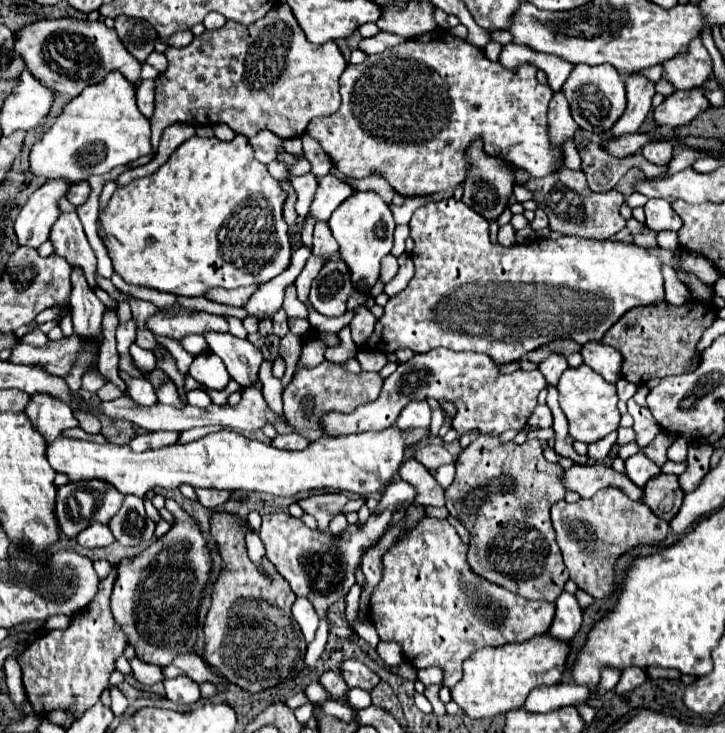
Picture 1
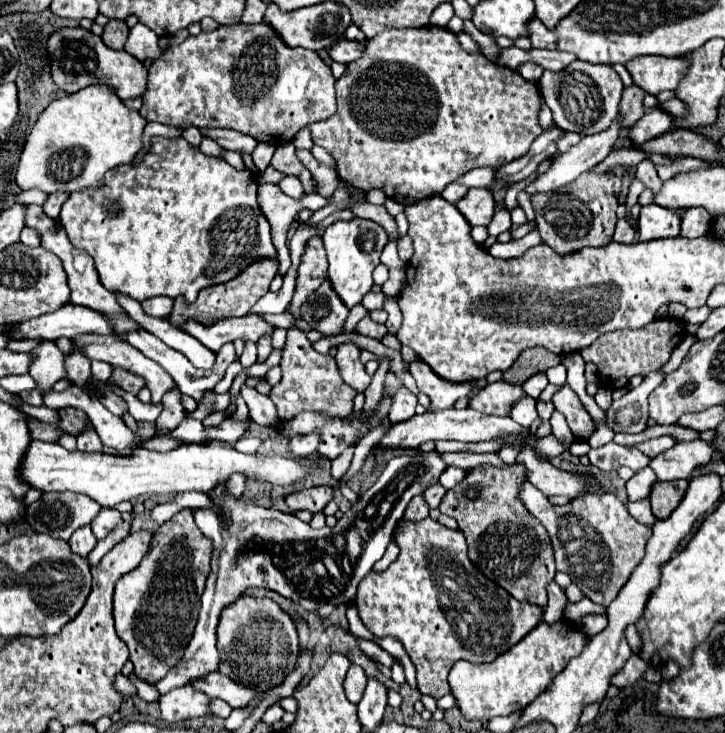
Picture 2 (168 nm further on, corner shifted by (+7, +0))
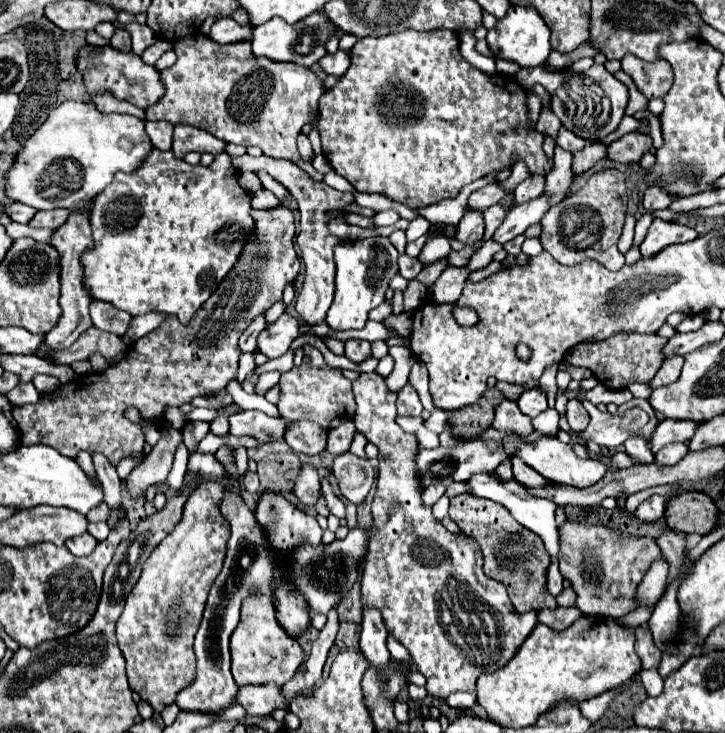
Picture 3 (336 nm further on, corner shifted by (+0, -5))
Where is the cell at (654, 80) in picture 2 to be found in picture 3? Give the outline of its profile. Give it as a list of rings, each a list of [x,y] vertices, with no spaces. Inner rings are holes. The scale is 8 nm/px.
[[[623,56],[621,70],[633,78],[645,98],[663,98],[671,88],[673,72],[665,60],[643,62],[635,56]]]

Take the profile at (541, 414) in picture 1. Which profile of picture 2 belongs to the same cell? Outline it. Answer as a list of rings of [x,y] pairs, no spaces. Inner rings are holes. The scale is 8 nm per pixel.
[[[520,399],[512,411],[510,411],[510,417],[516,419],[516,423],[520,423],[522,427],[530,427],[536,419],[538,419],[538,413],[536,413],[536,401],[534,399]]]

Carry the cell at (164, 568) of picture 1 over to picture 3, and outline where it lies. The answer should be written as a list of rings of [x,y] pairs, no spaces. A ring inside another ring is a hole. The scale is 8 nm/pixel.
[[[209,480],[189,496],[183,518],[175,530],[153,550],[143,564],[143,574],[127,596],[117,622],[117,642],[125,658],[131,690],[155,712],[175,702],[175,696],[195,680],[193,638],[199,628],[207,594],[219,576],[227,552],[227,520],[219,512],[223,484]]]

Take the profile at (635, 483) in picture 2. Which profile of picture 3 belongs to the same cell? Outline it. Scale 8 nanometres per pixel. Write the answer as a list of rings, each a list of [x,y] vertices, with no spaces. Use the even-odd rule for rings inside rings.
[[[655,494],[645,502],[641,502],[641,506],[635,512],[635,518],[639,522],[657,522],[663,518],[663,514],[665,514],[665,498]]]

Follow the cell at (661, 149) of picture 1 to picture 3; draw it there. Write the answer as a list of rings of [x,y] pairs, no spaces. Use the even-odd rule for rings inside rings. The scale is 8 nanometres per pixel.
[[[647,188],[643,194],[643,208],[647,212],[657,212],[657,210],[665,210],[671,206],[671,196],[665,194],[661,188]]]

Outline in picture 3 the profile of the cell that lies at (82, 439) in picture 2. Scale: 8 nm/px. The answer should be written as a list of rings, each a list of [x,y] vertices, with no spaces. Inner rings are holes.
[[[93,454],[93,464],[97,470],[97,478],[103,486],[103,494],[105,494],[103,502],[111,510],[107,524],[111,530],[115,530],[119,520],[123,520],[123,514],[121,514],[121,480],[115,472],[115,466],[103,454]]]

